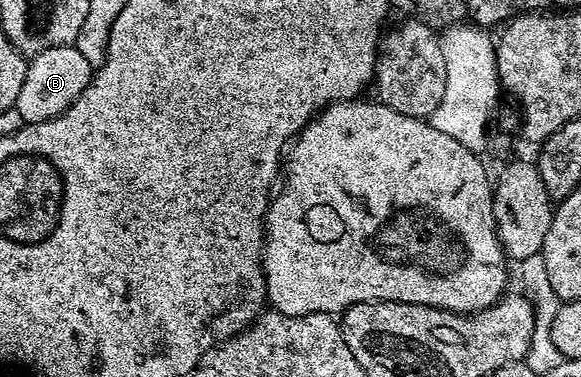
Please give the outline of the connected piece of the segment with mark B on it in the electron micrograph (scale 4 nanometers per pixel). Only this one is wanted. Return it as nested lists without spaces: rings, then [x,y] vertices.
[[[65,44],[52,50],[44,50],[28,63],[28,74],[20,90],[17,102],[18,119],[22,124],[48,122],[68,110],[76,98],[90,85],[92,66],[76,46]]]

